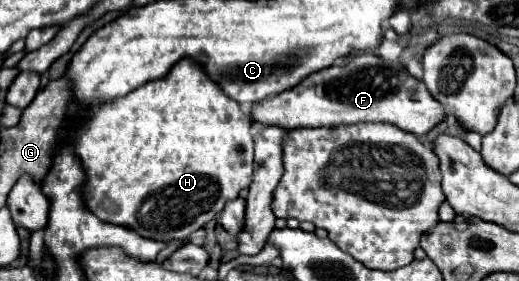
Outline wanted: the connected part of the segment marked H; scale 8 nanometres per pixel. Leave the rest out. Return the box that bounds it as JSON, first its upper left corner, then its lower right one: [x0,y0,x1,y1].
[75,59,253,243]

